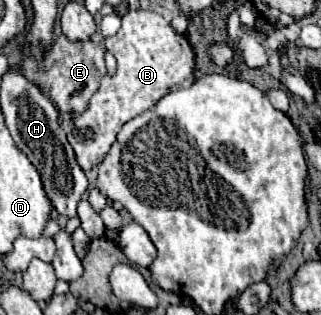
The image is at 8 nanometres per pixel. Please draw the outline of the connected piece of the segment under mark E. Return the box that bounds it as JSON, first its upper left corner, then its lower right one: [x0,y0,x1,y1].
[16,34,106,114]

